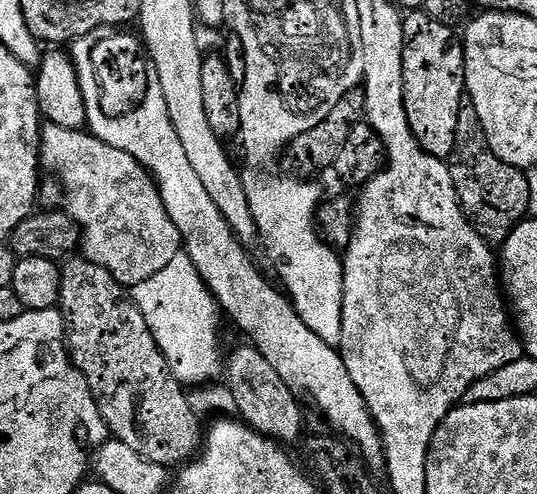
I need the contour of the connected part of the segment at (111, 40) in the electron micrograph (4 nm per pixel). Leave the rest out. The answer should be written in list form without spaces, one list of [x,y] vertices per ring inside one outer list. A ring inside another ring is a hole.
[[[117,27],[98,28],[86,37],[73,41],[72,61],[75,71],[78,72],[78,86],[86,107],[86,128],[90,135],[100,138],[100,142],[108,142],[108,146],[116,146],[116,150],[124,150],[138,164],[145,166],[158,186],[164,210],[168,212],[172,226],[176,226],[180,234],[186,255],[192,258],[200,278],[209,286],[210,293],[217,300],[219,309],[225,315],[226,312],[230,315],[231,322],[247,336],[245,339],[264,356],[276,373],[280,374],[280,378],[287,383],[295,396],[307,396],[318,407],[319,414],[335,428],[331,429],[347,445],[356,449],[357,455],[367,468],[381,469],[386,462],[386,453],[382,450],[382,436],[378,433],[378,427],[360,390],[356,390],[356,382],[348,378],[348,366],[344,366],[342,353],[335,345],[324,342],[324,338],[312,334],[312,330],[304,326],[304,318],[300,318],[293,304],[273,283],[270,285],[262,277],[261,270],[246,253],[249,252],[247,245],[235,236],[224,214],[216,210],[216,202],[212,202],[208,190],[204,190],[196,170],[192,170],[187,156],[184,155],[180,138],[176,138],[176,130],[172,130],[172,118],[168,118],[168,105],[164,103],[164,93],[160,90],[160,78],[156,78],[156,66],[150,60],[145,44],[135,33],[133,36],[128,31],[130,30],[119,30]]]

